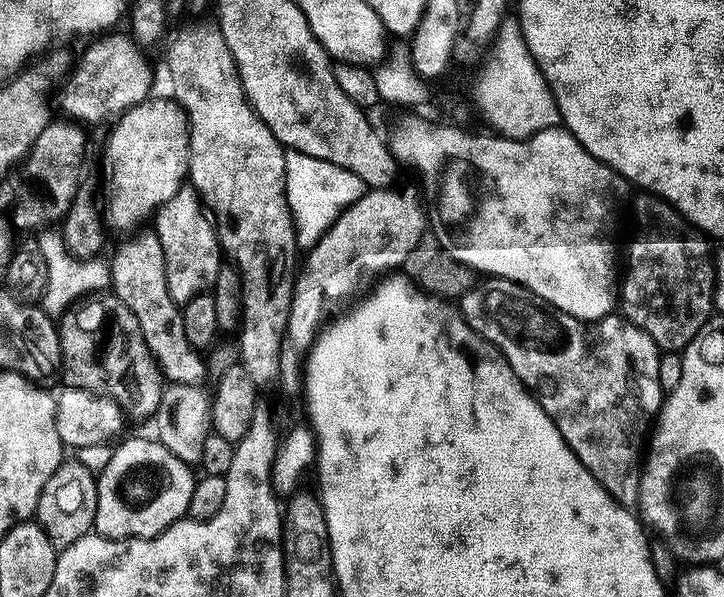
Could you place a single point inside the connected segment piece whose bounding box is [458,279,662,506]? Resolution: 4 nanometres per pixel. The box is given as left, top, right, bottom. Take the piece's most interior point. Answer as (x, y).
(599, 382)

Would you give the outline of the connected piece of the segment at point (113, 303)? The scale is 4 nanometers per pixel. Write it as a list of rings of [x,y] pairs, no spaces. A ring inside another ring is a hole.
[[[100,294],[77,303],[70,315],[61,315],[58,320],[63,383],[110,398],[112,404],[132,420],[155,417],[166,381],[128,307],[114,294]],[[71,314],[80,320],[76,328],[69,317]]]

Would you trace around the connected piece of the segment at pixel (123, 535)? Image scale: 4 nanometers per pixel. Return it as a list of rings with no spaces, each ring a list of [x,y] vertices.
[[[155,438],[149,440],[128,440],[120,444],[112,452],[112,457],[104,464],[104,469],[98,472],[96,481],[96,523],[95,531],[102,536],[109,536],[115,540],[125,540],[131,536],[150,538],[166,530],[176,520],[183,520],[188,516],[190,494],[194,494],[198,476],[193,465],[182,462],[166,446],[162,446]]]

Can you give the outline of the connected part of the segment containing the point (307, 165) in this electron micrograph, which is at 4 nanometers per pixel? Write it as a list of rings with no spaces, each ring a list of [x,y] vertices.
[[[288,150],[284,153],[284,193],[288,196],[292,222],[296,226],[297,249],[311,250],[328,233],[328,227],[365,191],[366,185],[358,174],[342,166],[301,152]]]

